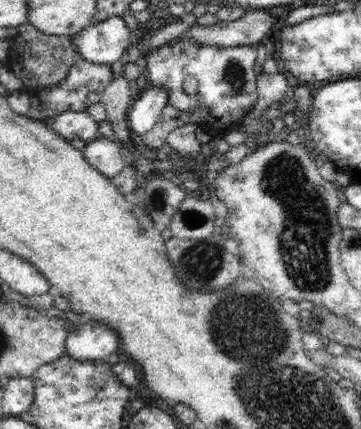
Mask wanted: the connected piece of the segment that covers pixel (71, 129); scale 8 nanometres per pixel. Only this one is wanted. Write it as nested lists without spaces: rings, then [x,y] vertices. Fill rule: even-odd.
[[[67,111],[56,116],[53,120],[44,121],[48,127],[58,133],[62,138],[72,141],[80,138],[86,143],[96,138],[102,138],[98,134],[98,124],[88,112]]]

